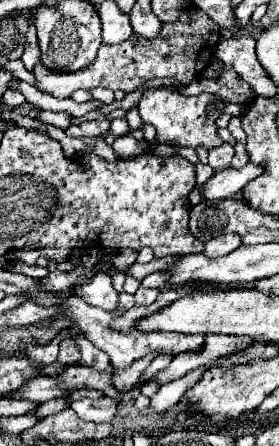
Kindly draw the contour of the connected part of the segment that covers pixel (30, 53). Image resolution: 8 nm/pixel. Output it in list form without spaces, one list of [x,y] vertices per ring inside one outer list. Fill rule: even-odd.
[[[31,22],[31,28],[29,28],[29,34],[27,34],[27,46],[25,46],[25,52],[23,52],[23,64],[29,72],[33,72],[35,64],[39,62],[39,46],[37,46],[37,34],[35,34],[35,24]]]

